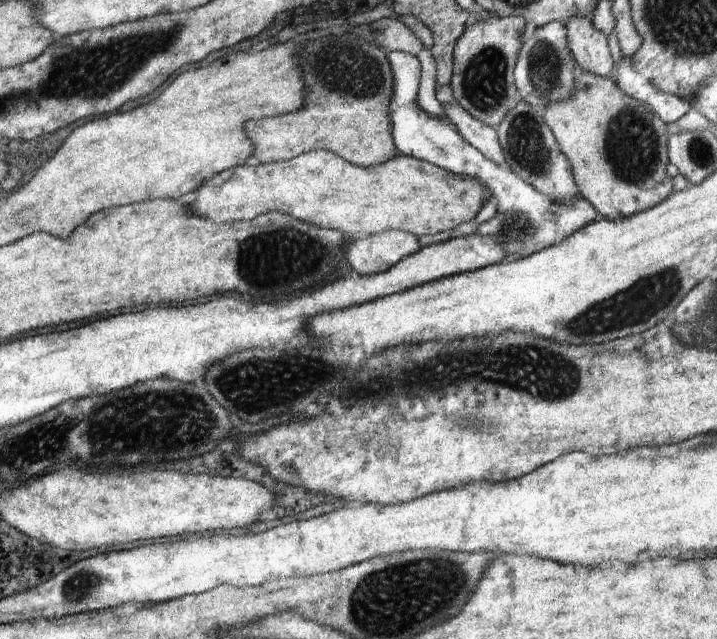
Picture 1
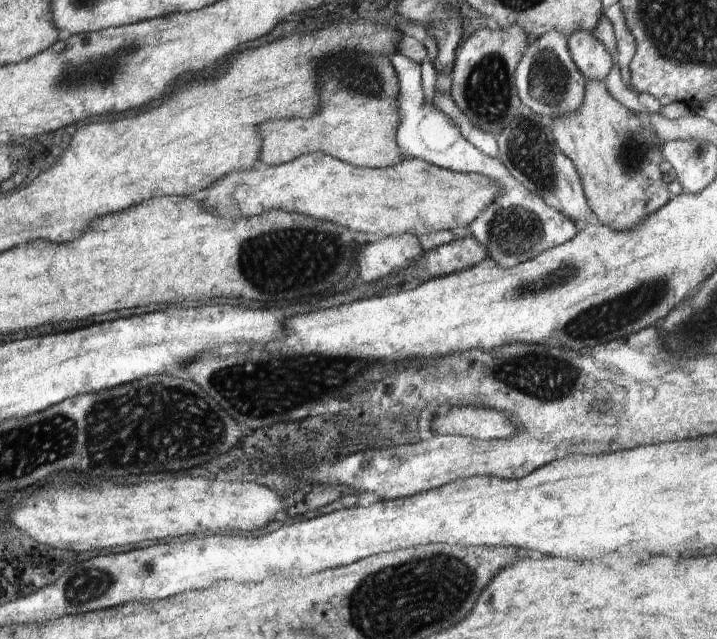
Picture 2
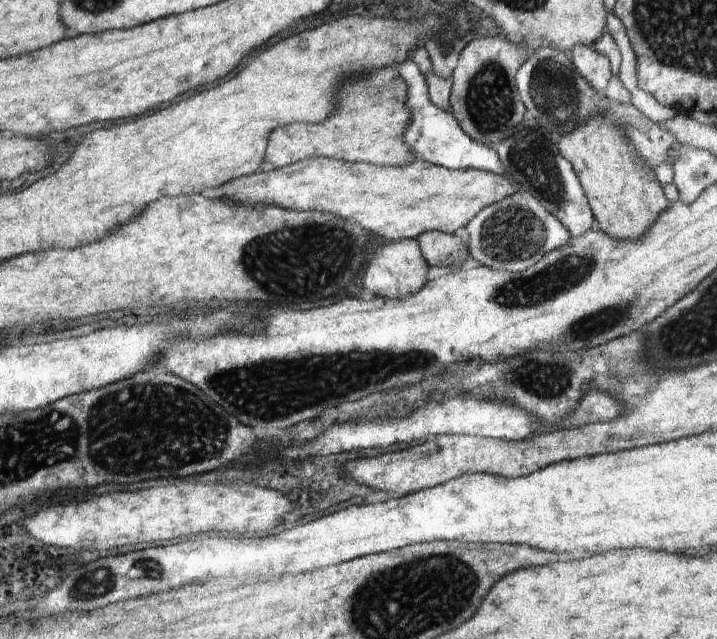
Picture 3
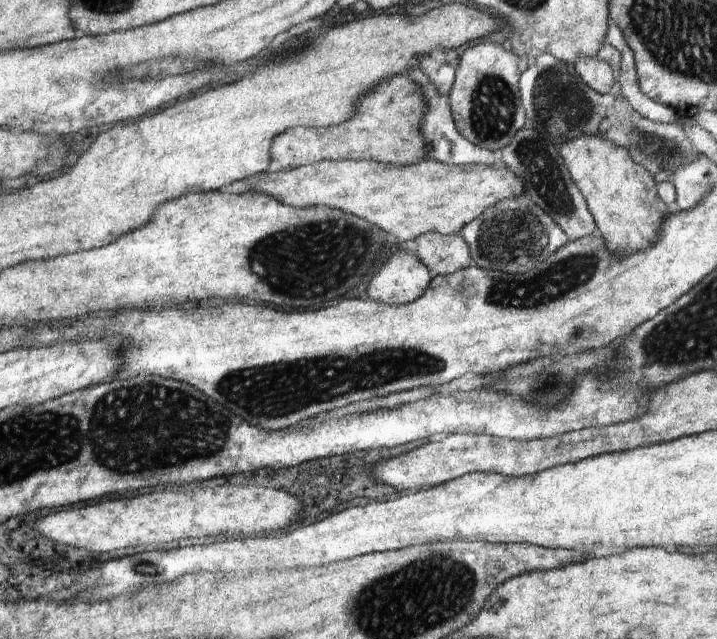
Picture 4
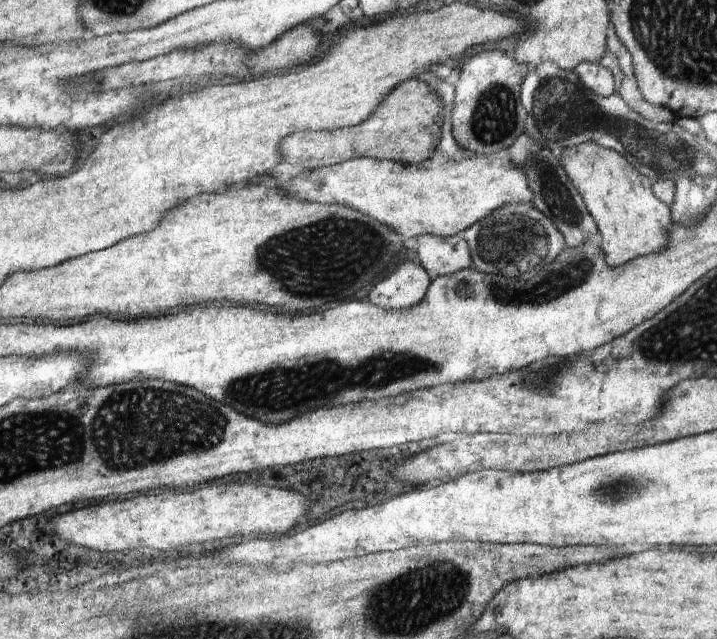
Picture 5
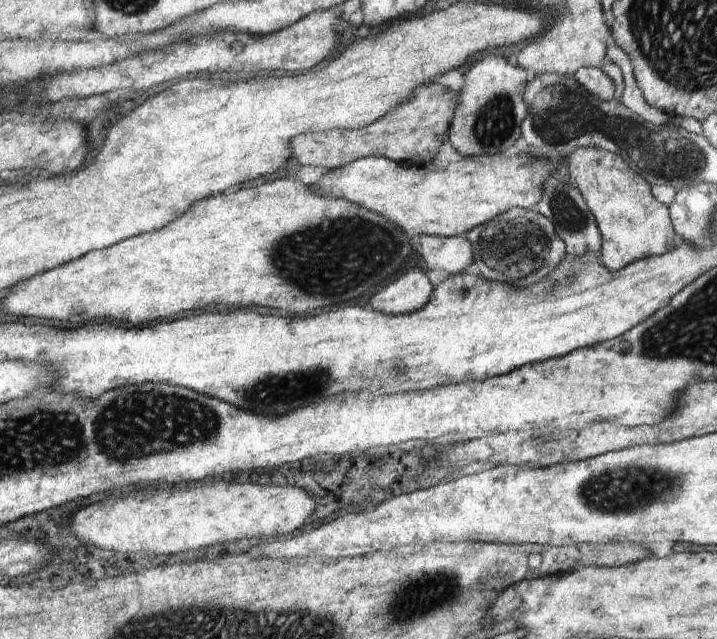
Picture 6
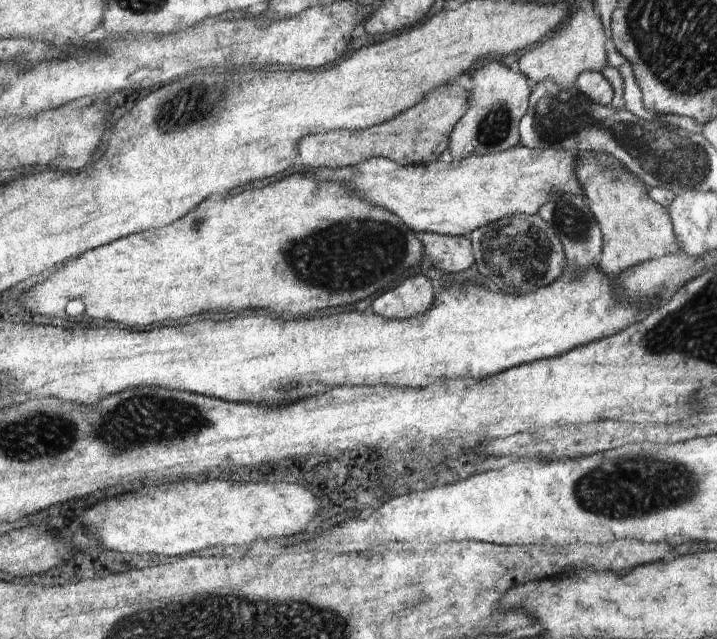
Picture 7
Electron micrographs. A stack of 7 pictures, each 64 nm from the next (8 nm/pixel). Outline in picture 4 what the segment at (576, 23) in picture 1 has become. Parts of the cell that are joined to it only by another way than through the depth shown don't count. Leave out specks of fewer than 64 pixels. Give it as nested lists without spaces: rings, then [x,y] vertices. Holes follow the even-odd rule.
[[[583,56],[573,64],[575,72],[584,80],[584,83],[595,92],[609,95],[614,74],[610,64],[599,60],[597,57]]]

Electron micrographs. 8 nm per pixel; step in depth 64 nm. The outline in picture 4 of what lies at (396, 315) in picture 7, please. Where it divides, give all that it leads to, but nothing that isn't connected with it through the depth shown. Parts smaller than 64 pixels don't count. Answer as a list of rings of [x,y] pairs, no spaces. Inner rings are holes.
[[[410,250],[387,253],[380,270],[370,278],[368,298],[400,306],[418,300],[430,284],[428,268]]]

